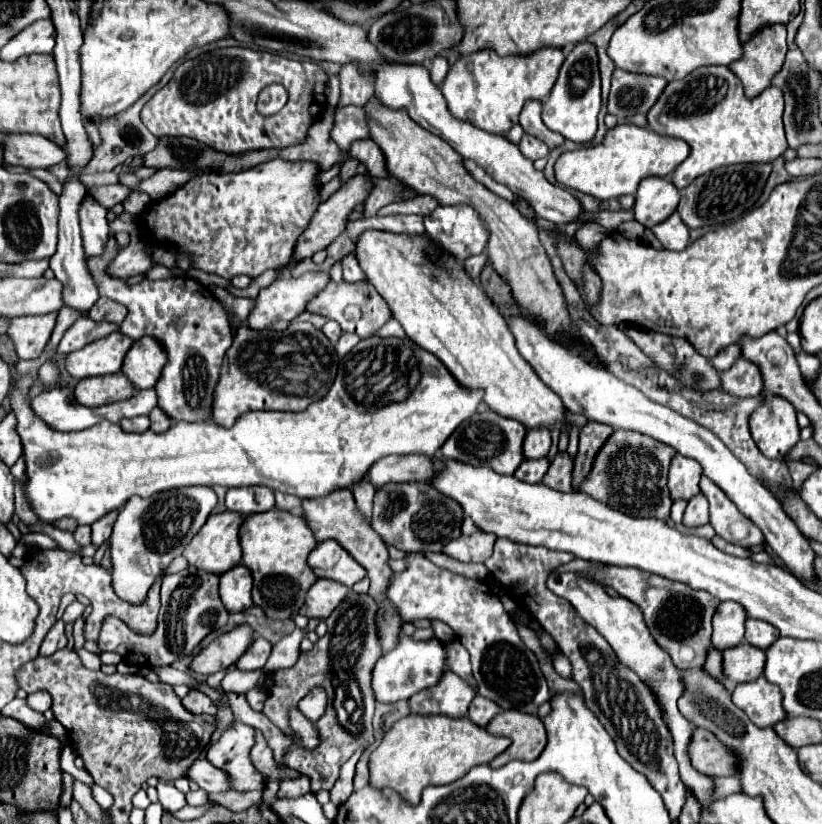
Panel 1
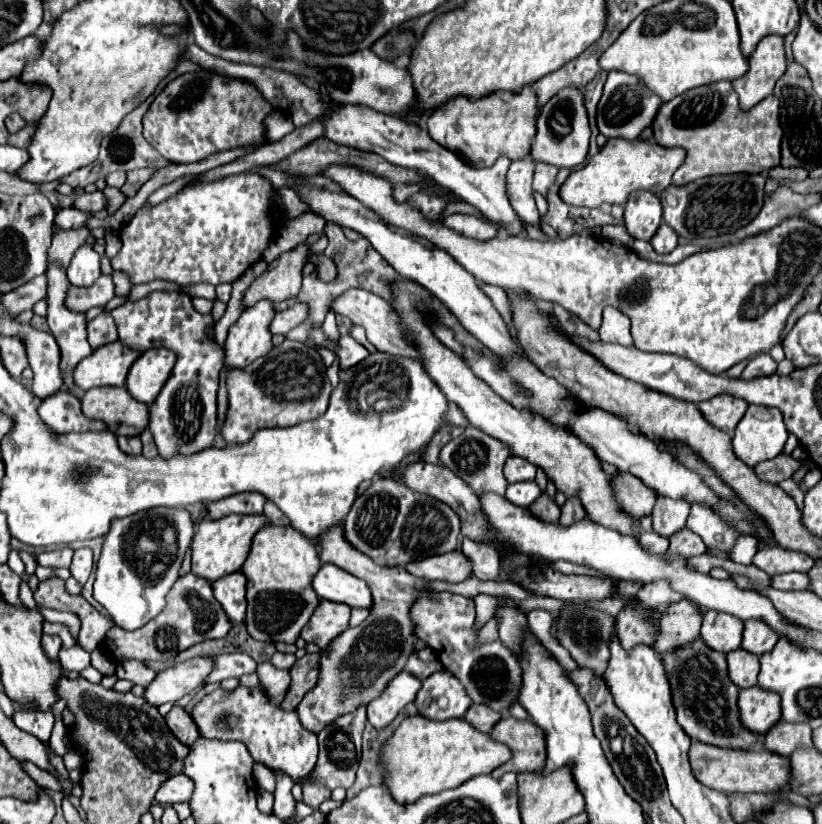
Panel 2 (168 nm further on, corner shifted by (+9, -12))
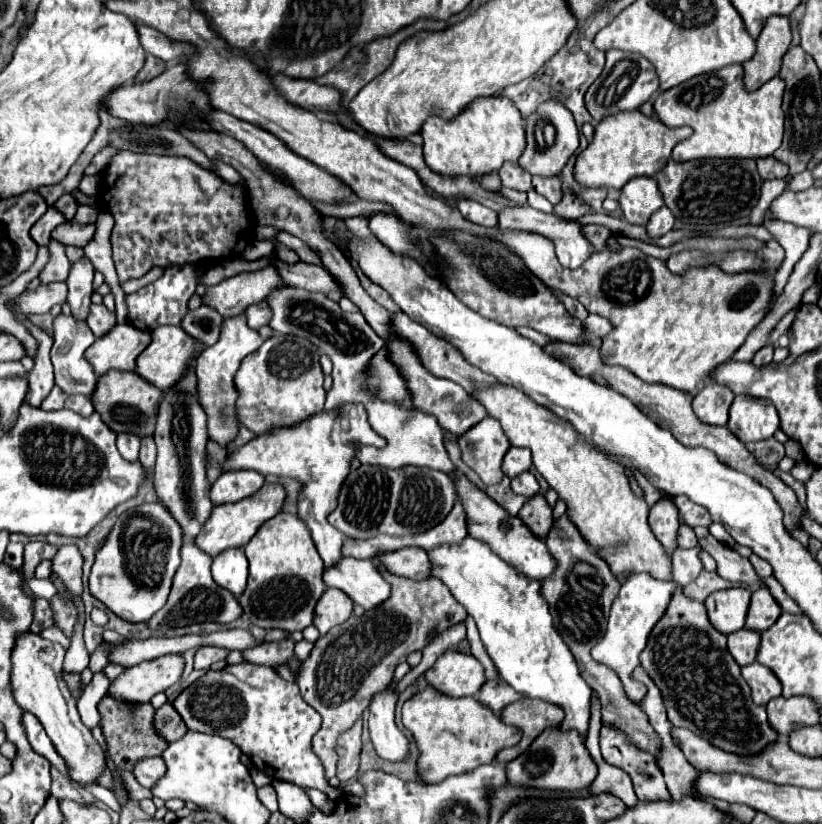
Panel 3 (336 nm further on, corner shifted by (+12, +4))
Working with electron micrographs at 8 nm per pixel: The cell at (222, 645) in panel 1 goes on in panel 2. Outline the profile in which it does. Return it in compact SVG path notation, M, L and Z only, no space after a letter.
M192 658L166 668L144 688L144 700L152 706L176 702L194 688L204 684L204 676L212 670L212 658Z

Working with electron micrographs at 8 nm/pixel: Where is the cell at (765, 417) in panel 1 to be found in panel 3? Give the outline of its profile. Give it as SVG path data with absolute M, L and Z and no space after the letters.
M735 396L729 410L729 430L743 442L767 440L779 428L779 414L771 400L755 396Z

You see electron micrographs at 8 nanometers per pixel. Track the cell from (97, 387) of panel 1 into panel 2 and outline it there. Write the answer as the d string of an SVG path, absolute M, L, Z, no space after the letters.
M102 386L84 392L82 412L92 420L102 420L116 436L140 436L148 426L148 404L132 398L122 386Z

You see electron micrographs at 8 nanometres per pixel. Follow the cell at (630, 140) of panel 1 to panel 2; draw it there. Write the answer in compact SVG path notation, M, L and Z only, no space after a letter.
M612 138L606 146L590 158L582 168L572 170L568 180L560 188L560 198L572 206L600 208L604 204L626 204L630 192L648 190L652 194L664 192L672 184L672 174L684 162L684 148L664 148L646 140Z

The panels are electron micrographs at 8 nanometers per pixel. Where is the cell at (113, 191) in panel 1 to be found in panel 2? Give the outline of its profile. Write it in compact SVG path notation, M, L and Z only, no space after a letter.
M62 208L60 212L56 212L54 218L54 230L74 230L74 228L82 228L82 224L90 218L92 214L80 212L76 208Z

